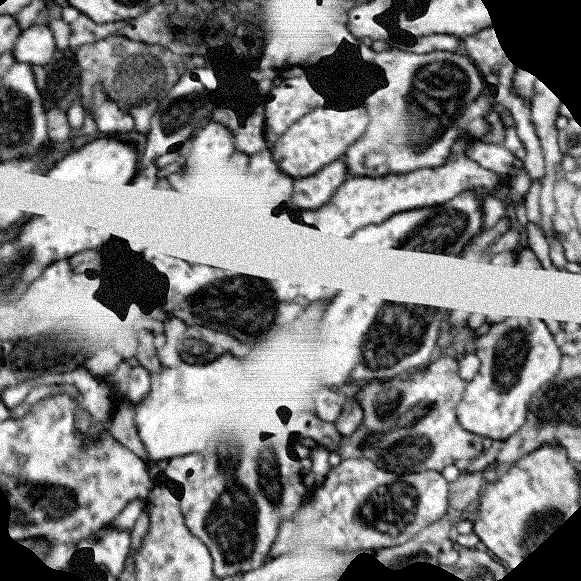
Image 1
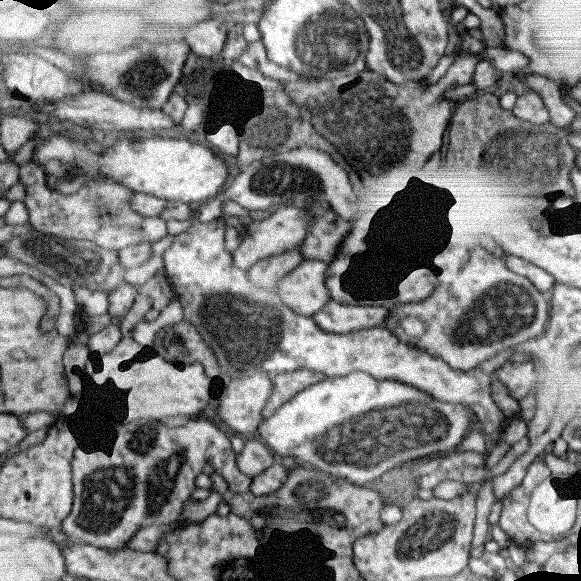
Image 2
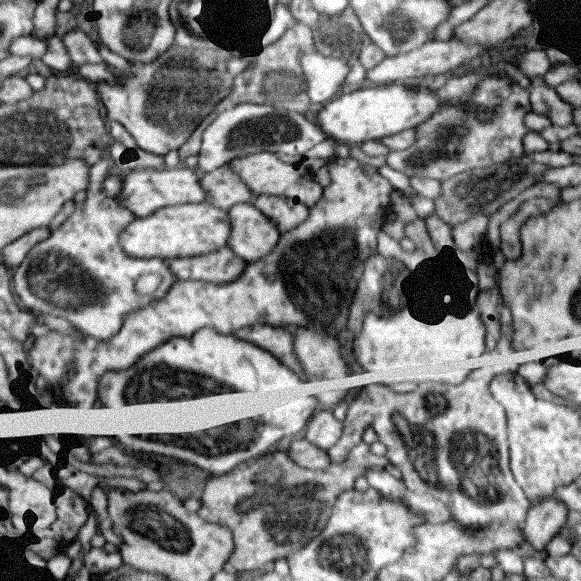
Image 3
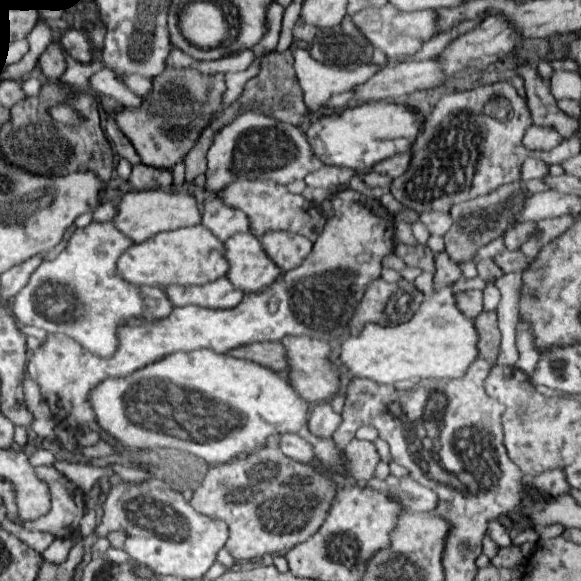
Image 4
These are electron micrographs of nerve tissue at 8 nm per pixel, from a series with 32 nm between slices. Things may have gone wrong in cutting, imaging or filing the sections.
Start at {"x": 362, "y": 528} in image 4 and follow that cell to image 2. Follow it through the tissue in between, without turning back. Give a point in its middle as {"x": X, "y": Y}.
{"x": 219, "y": 560}

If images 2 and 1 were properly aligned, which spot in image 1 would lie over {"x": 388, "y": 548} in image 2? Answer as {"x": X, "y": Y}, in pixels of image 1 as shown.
{"x": 487, "y": 394}

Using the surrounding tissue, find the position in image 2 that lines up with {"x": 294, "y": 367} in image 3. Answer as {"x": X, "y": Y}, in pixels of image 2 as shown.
{"x": 278, "y": 404}

